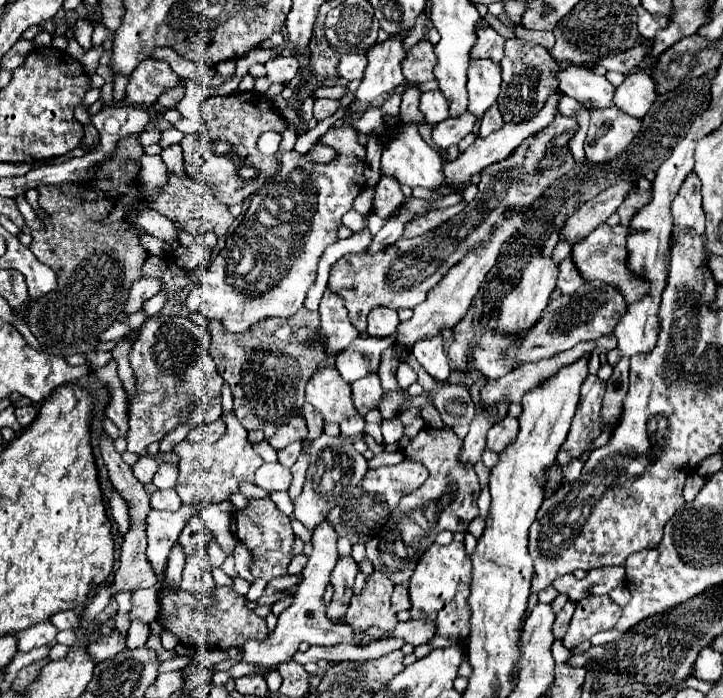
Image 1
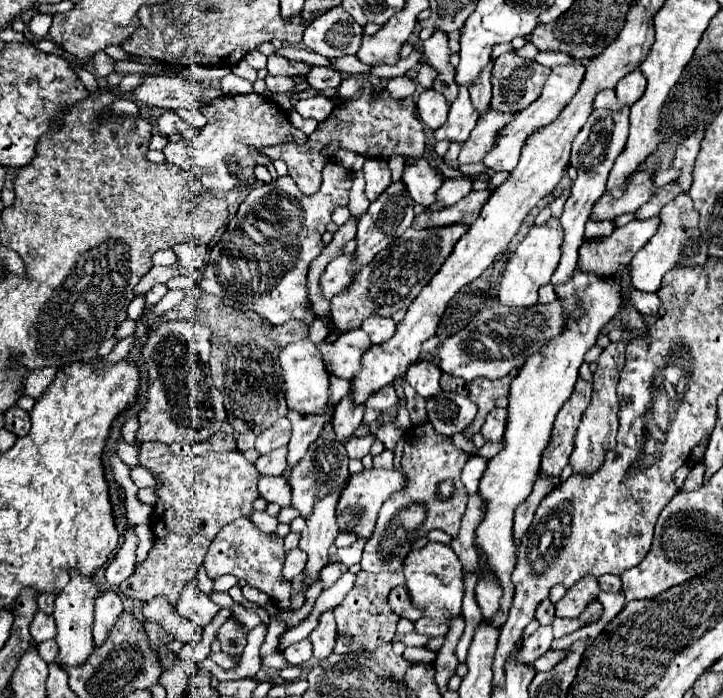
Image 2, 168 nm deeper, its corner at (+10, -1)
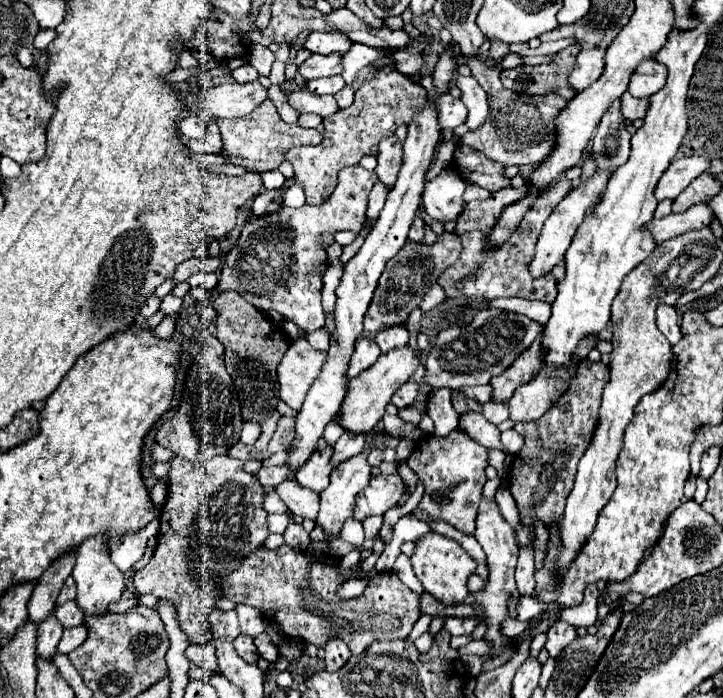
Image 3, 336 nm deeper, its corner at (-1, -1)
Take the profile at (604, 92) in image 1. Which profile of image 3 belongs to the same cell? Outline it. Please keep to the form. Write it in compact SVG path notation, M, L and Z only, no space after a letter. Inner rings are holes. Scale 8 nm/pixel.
M625 92L621 96L621 112L623 112L623 118L627 122L635 122L635 120L641 120L645 118L645 112L649 108L649 98L635 98L631 96L629 92Z

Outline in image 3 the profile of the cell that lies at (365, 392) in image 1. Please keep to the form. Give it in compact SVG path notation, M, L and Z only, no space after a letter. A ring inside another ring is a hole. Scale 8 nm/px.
M343 434L337 444L333 446L333 456L331 456L331 464L339 466L343 460L359 454L361 450L365 448L365 436L363 434L357 434L357 436L351 436L351 434Z

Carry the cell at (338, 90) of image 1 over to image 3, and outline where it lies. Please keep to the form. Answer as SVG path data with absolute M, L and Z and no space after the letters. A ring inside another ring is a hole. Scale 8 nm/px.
M279 60L273 62L271 72L269 72L269 80L271 80L271 84L281 84L281 82L285 82L285 64L283 64L283 62L279 62Z

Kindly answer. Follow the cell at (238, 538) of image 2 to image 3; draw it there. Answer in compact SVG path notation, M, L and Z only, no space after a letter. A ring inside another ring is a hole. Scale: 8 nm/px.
M265 546L257 548L253 554L241 560L239 568L231 572L223 580L223 596L229 598L231 602L237 604L247 604L257 608L269 622L279 624L281 632L285 638L301 638L317 648L323 648L329 638L339 638L343 640L353 654L361 654L369 644L375 640L399 640L407 638L409 632L413 630L413 624L419 620L419 594L411 592L395 572L379 572L367 580L367 588L363 590L361 596L351 598L351 600L339 600L335 596L337 588L345 582L347 578L341 574L339 562L337 560L325 560L319 558L315 564L309 564L309 556L303 550L293 550L289 546L281 546L279 550L267 550Z

